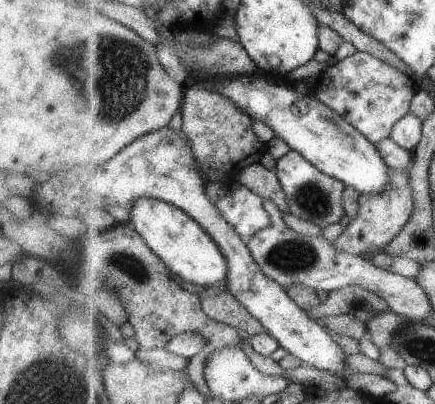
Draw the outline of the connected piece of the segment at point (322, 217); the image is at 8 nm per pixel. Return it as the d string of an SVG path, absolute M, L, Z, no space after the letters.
M290 149L279 158L276 161L275 172L283 185L290 212L297 218L310 222L316 231L337 224L341 216L346 215L346 208L343 206L343 195L347 190L346 183L323 172L303 154L299 154L299 151Z

